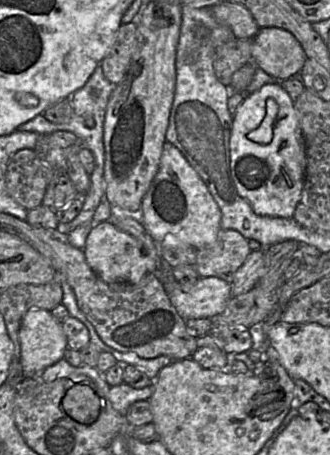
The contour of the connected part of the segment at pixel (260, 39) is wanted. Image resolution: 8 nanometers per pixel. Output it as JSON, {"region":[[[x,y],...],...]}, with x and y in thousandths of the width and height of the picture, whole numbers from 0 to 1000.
{"region":[[[788,62],[764,86],[764,136],[839,176],[909,160],[930,123],[879,70],[848,62]]]}

